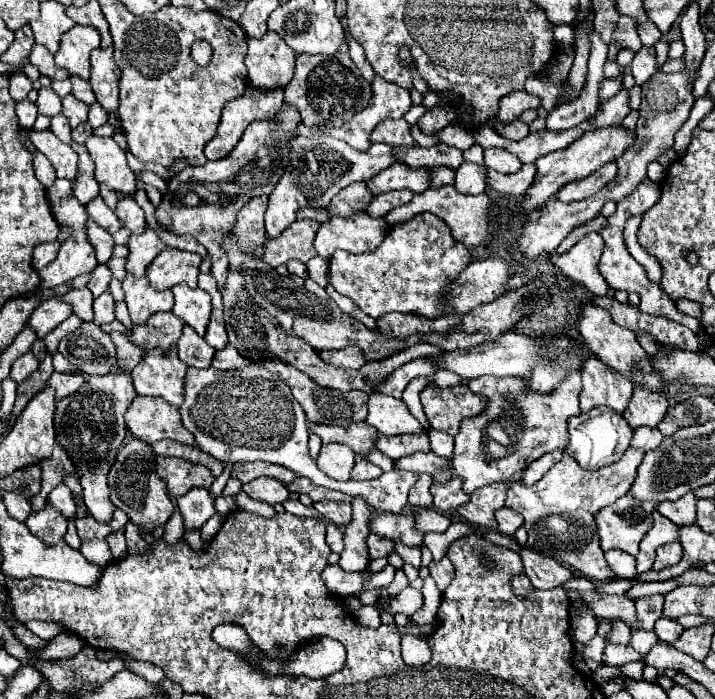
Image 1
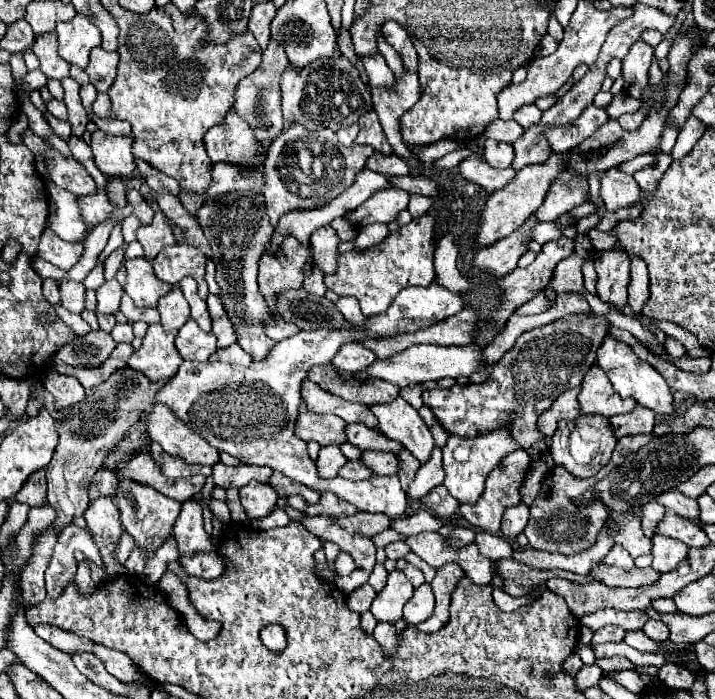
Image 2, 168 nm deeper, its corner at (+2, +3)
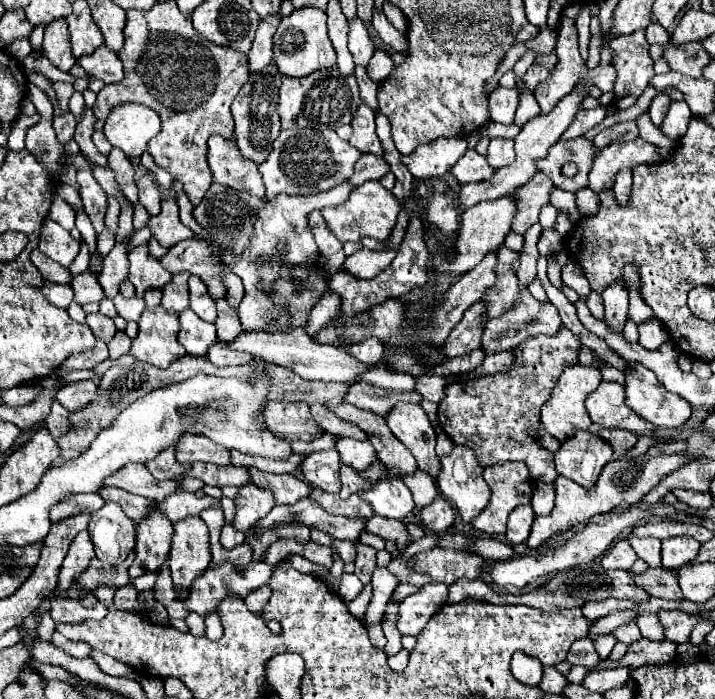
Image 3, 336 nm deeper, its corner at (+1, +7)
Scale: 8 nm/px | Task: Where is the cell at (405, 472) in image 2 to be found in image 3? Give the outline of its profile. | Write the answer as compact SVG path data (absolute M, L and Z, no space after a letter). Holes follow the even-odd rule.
M335 405L329 407L339 419L345 419L353 425L359 425L367 435L371 445L375 447L377 459L383 461L393 475L397 477L405 477L417 471L417 463L411 457L411 451L397 441L397 437L391 433L391 429L387 427L387 421L371 411L363 411L355 405Z

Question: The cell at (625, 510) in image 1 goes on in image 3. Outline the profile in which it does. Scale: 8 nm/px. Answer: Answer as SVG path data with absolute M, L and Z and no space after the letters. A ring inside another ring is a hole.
M629 537L629 543L639 555L639 559L647 563L647 567L661 567L661 541L659 539Z

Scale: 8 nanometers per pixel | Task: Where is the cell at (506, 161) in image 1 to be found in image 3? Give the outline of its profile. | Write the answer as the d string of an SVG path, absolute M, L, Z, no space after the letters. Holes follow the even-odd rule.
M491 139L489 153L487 153L487 163L493 169L511 165L513 159L515 159L515 151L513 151L513 141L511 139Z

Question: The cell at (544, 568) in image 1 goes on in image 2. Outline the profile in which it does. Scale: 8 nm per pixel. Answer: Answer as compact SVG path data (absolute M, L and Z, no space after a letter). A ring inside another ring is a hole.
M478 531L476 533L476 545L480 547L480 553L500 561L500 559L510 559L514 555L514 547L508 543L506 537L498 537L498 533L486 533L486 531Z

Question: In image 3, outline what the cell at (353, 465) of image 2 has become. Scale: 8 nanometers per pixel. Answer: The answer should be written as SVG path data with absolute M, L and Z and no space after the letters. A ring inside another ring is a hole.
M341 465L341 483L343 483L343 487L339 491L341 499L347 499L349 495L359 493L359 491L371 489L371 483L369 481L363 481L359 477L359 473L355 469L351 469L349 465Z

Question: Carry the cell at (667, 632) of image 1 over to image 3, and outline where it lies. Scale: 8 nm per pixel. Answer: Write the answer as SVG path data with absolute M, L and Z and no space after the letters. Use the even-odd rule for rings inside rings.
M643 613L635 619L639 631L643 637L651 639L651 641L663 641L663 625L659 623L659 617L655 613Z

